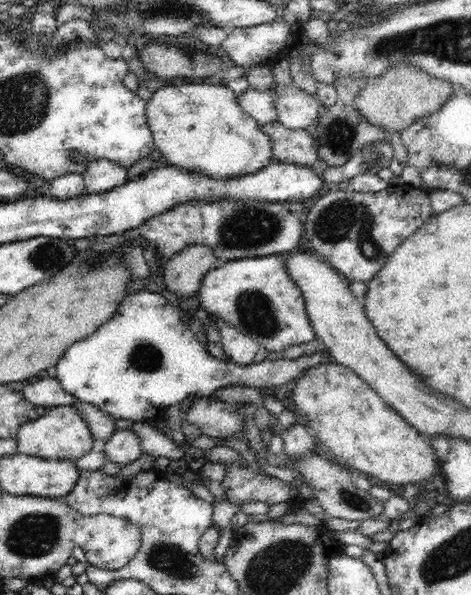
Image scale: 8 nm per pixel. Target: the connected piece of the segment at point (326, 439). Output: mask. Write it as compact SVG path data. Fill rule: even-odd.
M334 362L316 364L295 378L292 398L293 409L303 416L306 428L310 428L311 434L322 446L324 453L339 463L350 464L352 468L371 478L378 478L388 485L428 485L438 474L440 475L440 460L425 437L384 402L382 397L351 368Z

